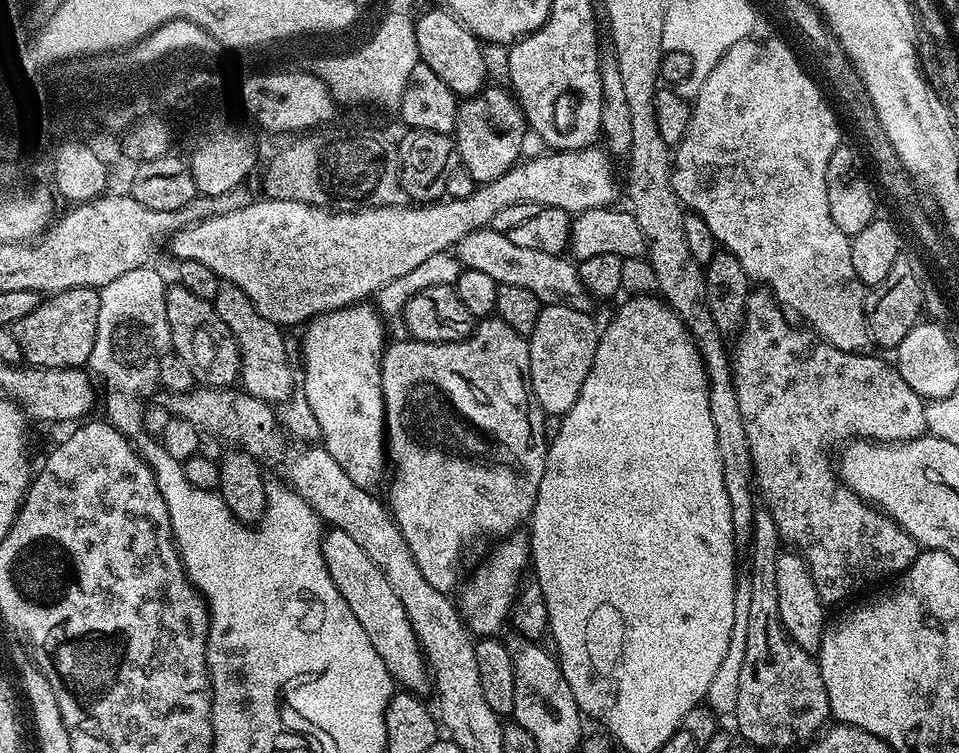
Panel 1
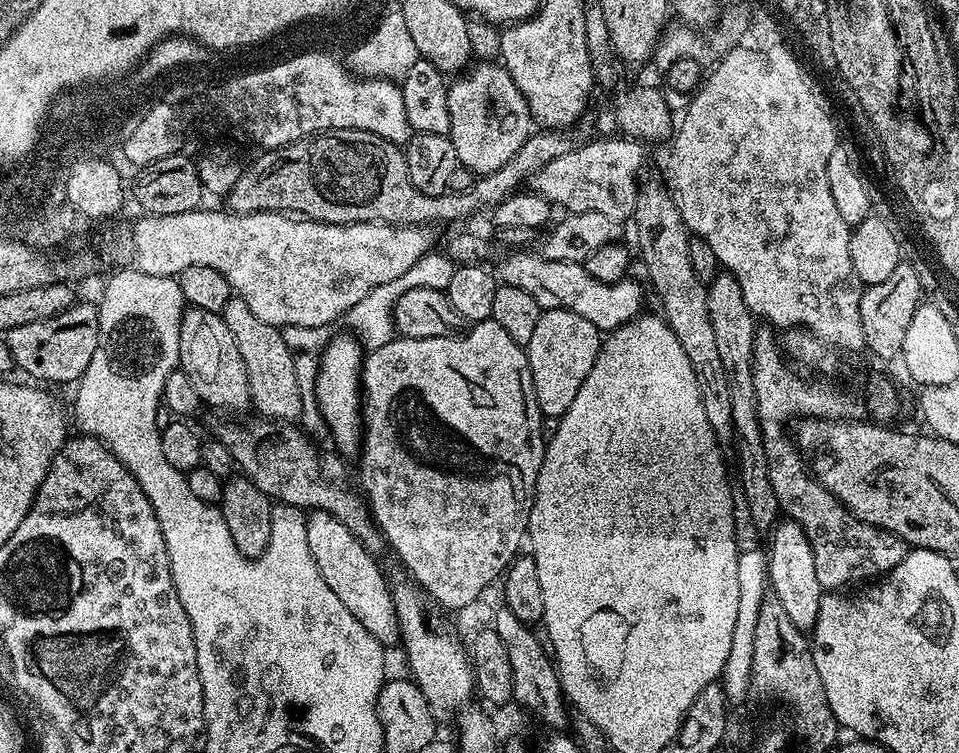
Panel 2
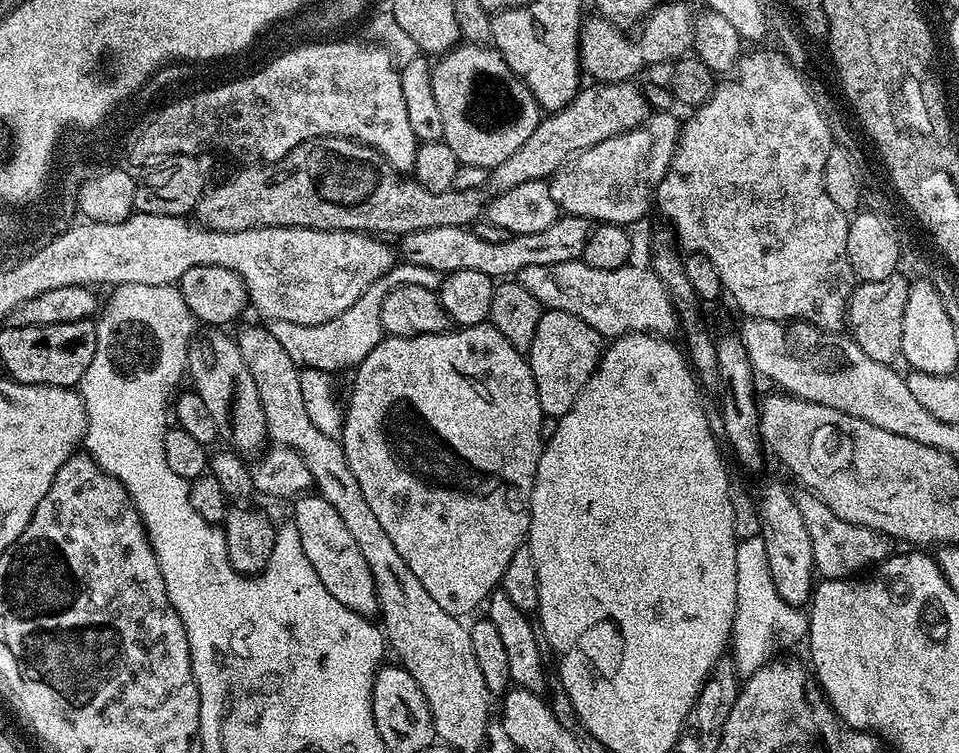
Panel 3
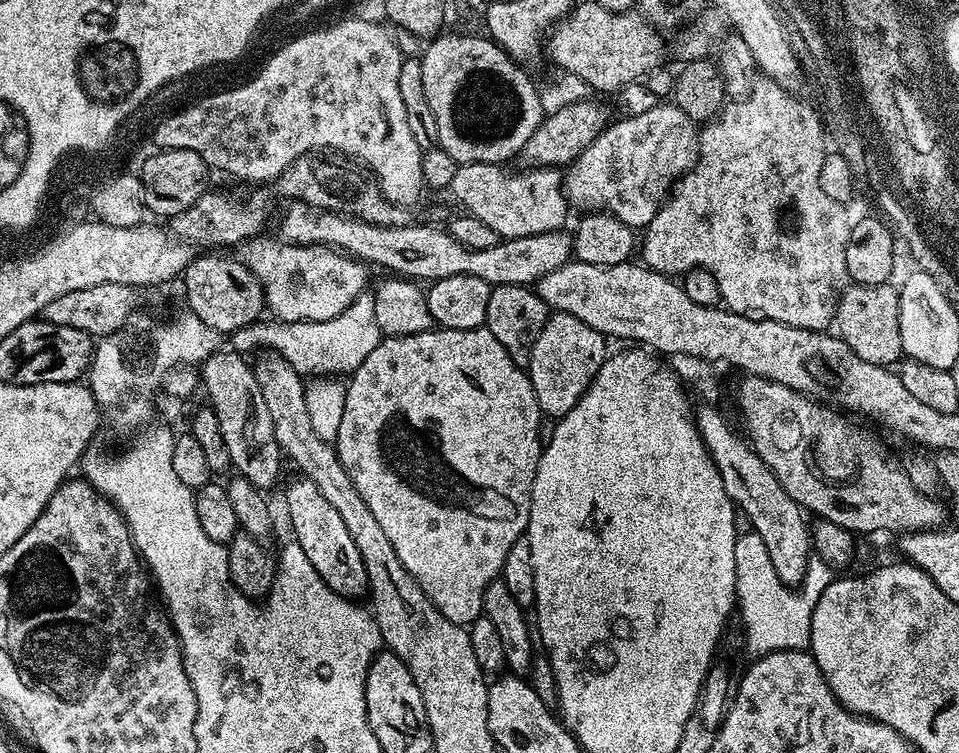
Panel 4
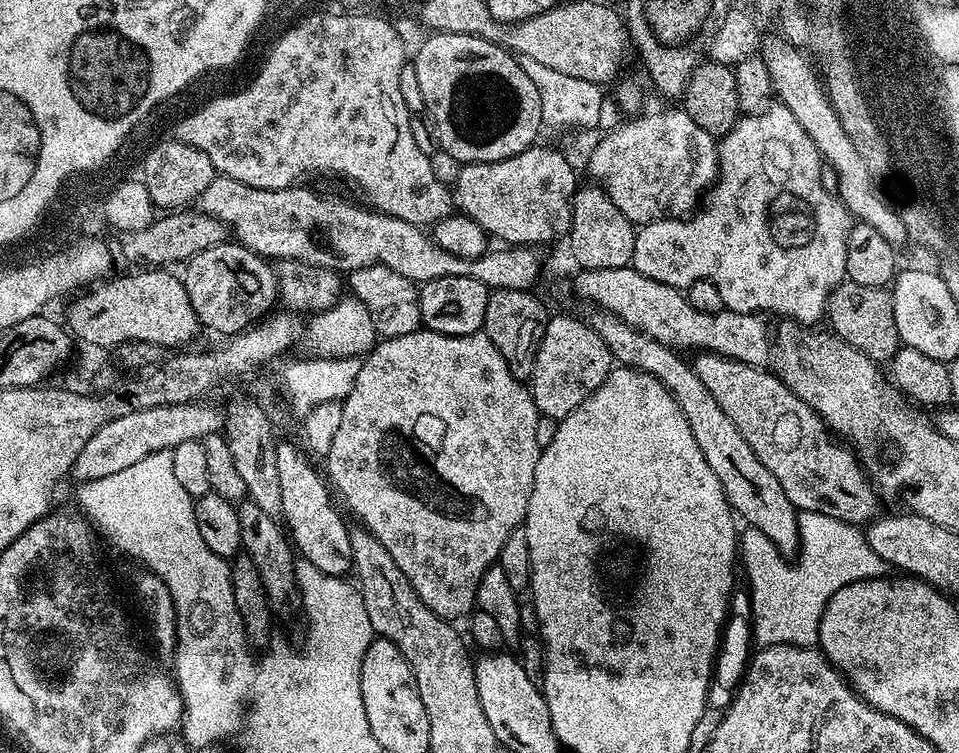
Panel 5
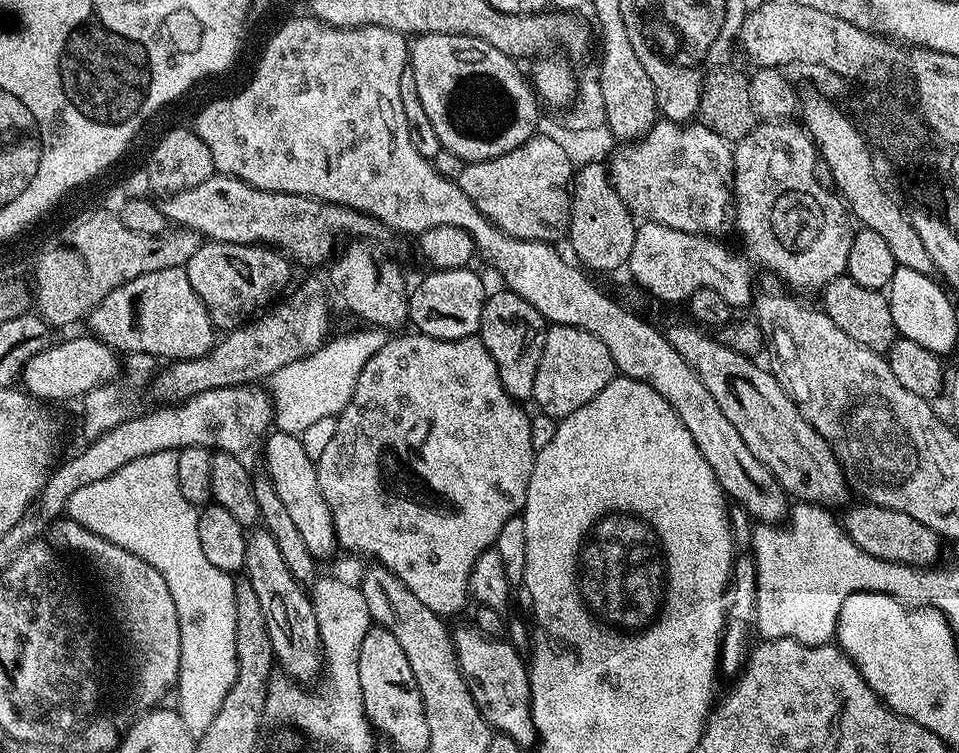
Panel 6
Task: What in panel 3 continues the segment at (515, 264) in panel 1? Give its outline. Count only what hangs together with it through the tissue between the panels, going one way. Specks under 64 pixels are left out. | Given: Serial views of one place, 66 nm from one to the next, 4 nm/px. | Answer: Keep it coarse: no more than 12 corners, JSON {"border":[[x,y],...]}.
{"border":[[583,259],[526,266],[518,282],[602,338],[675,337],[676,305],[651,267]]}

